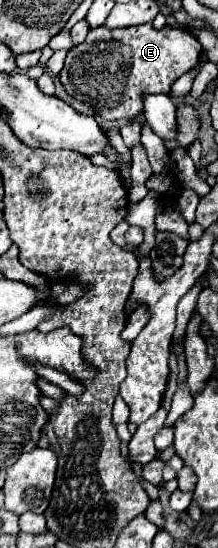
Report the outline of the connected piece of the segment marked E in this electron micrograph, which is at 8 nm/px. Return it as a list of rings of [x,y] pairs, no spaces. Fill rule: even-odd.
[[[151,23],[133,25],[133,27],[125,27],[125,29],[97,27],[87,33],[87,41],[83,41],[81,45],[75,45],[67,53],[67,59],[59,73],[59,79],[71,97],[89,105],[105,121],[121,121],[121,119],[133,121],[133,119],[137,119],[139,113],[143,113],[141,95],[169,93],[173,81],[179,79],[189,69],[193,69],[193,65],[199,65],[199,63],[201,63],[201,45],[185,29],[175,29],[169,25],[163,29],[155,29]]]

